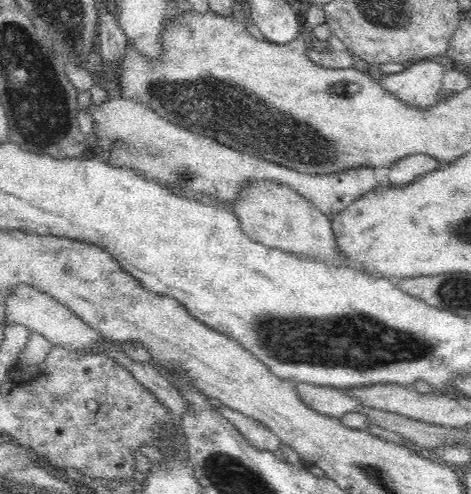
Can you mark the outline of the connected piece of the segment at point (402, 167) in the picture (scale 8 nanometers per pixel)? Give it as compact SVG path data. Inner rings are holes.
M424 154L406 156L390 166L387 183L391 186L406 186L423 174L442 168L443 164Z

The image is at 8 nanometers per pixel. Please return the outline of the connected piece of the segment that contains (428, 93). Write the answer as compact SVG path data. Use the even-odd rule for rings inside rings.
M434 61L409 63L399 74L384 75L380 80L384 89L404 103L426 108L438 102L447 67Z

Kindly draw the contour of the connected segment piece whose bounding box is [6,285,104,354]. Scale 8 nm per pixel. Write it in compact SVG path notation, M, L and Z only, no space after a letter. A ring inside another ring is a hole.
M19 285L10 295L6 298L6 321L8 324L21 324L26 326L30 331L35 331L41 334L44 338L48 339L54 347L67 348L72 352L80 352L90 354L90 348L94 348L103 336L88 326L79 316L76 316L67 306L60 304L55 298L48 294L38 291L34 287L28 285Z

